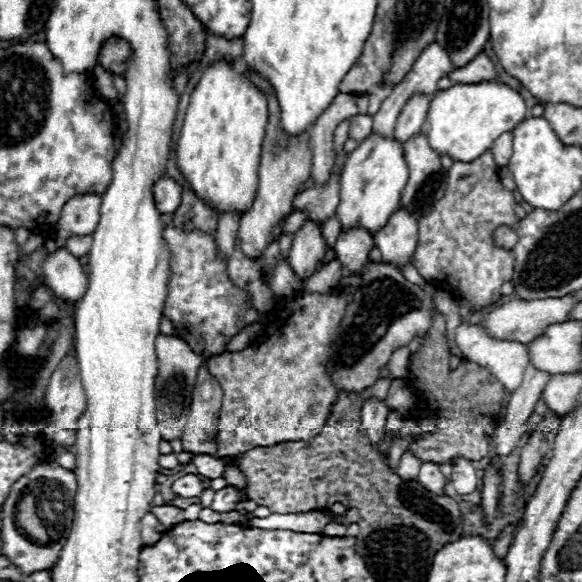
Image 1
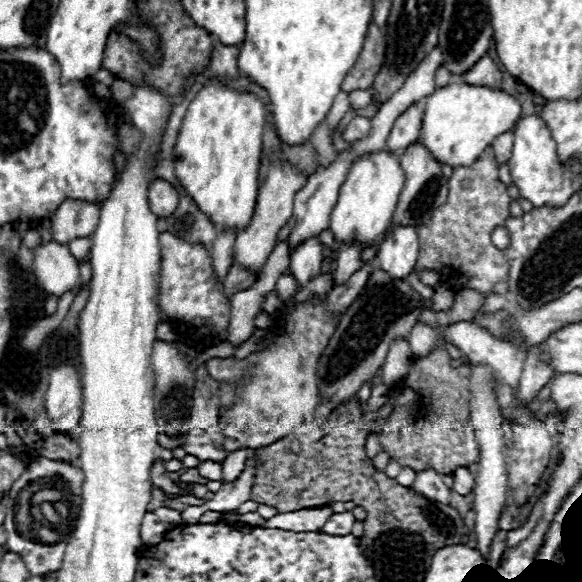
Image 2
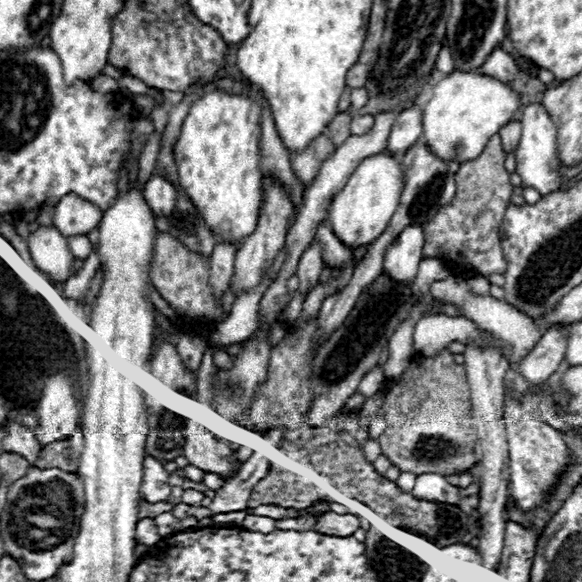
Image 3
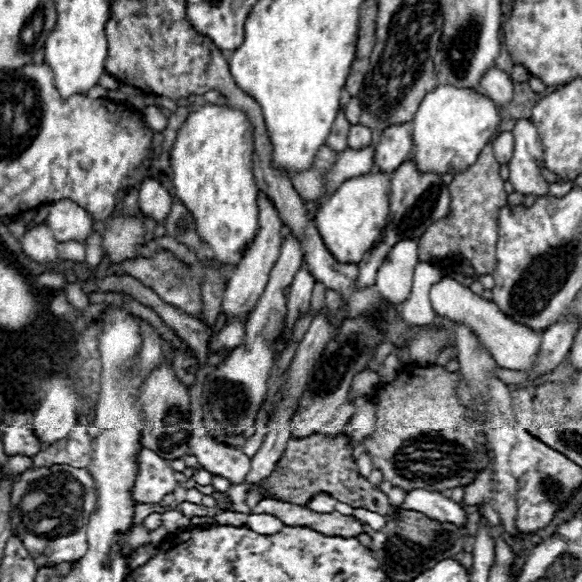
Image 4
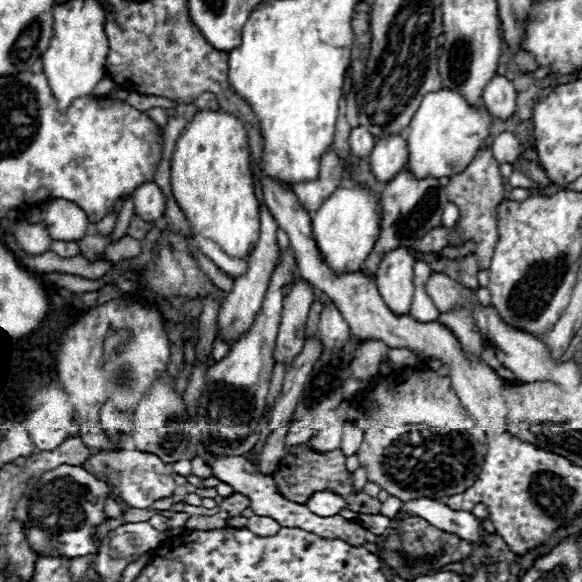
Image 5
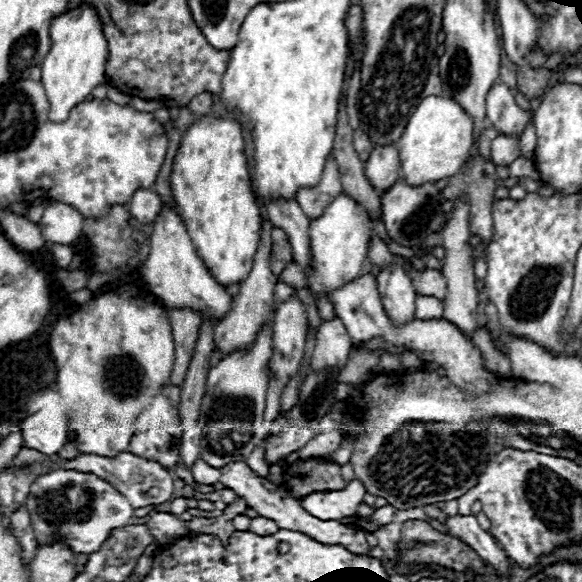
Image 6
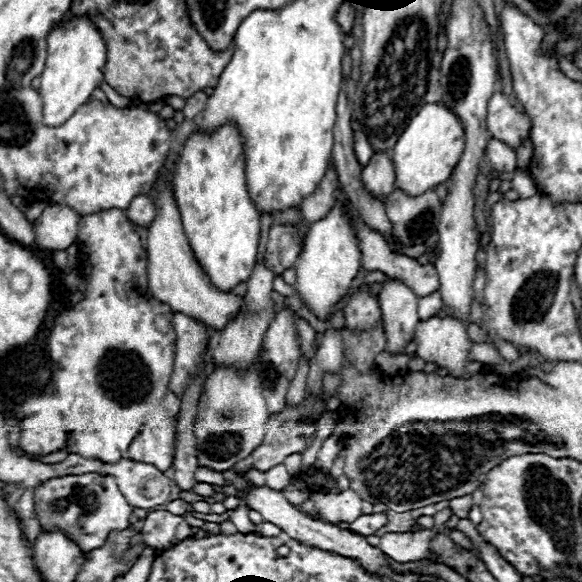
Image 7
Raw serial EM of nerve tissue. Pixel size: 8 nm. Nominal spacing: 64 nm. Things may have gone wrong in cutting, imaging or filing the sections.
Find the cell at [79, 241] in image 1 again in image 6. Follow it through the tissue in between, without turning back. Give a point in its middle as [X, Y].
[64, 253]

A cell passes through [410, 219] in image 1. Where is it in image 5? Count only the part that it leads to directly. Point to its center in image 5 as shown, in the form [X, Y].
[395, 280]

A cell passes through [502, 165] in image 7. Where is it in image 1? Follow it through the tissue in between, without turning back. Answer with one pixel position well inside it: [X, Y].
[502, 150]

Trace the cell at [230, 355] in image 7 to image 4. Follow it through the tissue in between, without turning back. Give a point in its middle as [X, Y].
[248, 281]

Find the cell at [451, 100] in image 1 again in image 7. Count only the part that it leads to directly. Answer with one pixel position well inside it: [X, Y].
[434, 140]

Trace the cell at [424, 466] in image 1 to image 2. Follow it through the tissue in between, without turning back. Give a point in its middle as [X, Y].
[429, 483]

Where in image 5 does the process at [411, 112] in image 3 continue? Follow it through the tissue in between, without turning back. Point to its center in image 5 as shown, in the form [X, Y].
[388, 158]

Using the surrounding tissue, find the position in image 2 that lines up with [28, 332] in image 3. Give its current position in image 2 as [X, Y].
[30, 329]

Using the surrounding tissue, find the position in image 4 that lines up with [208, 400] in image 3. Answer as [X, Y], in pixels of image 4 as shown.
[203, 407]

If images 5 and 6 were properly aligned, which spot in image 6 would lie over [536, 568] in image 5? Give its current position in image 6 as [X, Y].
[536, 568]

